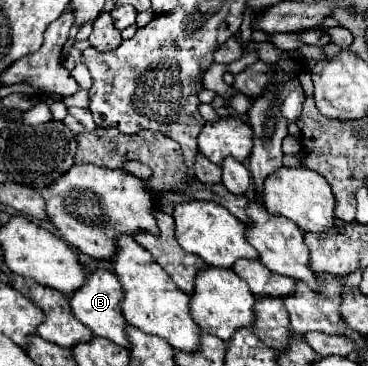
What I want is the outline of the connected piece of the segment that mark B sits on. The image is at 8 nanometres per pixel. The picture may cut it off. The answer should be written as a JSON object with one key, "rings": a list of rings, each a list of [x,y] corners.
{"rings":[[[95,270],[95,272],[87,272],[85,286],[79,288],[77,292],[73,292],[69,302],[71,302],[73,314],[77,316],[77,320],[83,322],[85,326],[89,326],[95,336],[107,338],[107,340],[129,350],[131,342],[129,342],[127,332],[125,332],[127,322],[125,322],[125,316],[121,310],[121,300],[123,300],[121,296],[123,296],[123,292],[121,292],[121,282],[117,280],[117,276],[107,272],[107,270]]]}

